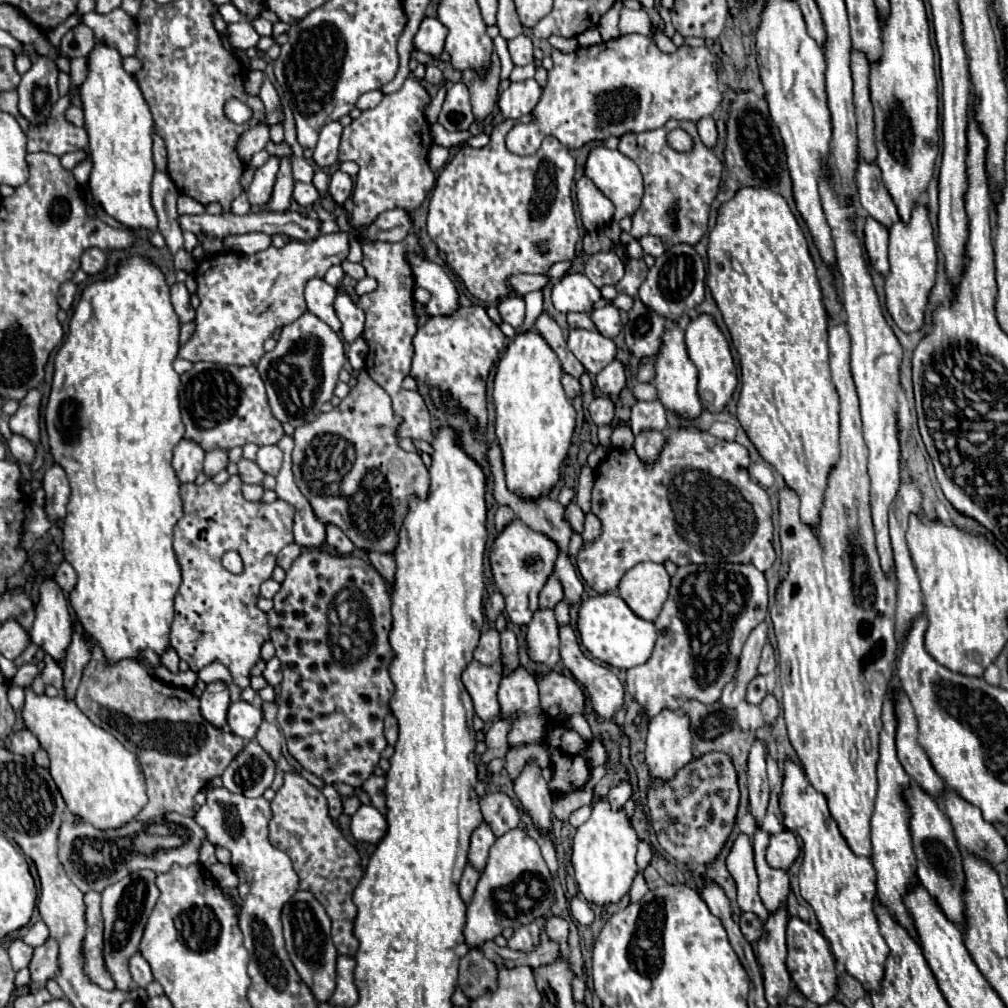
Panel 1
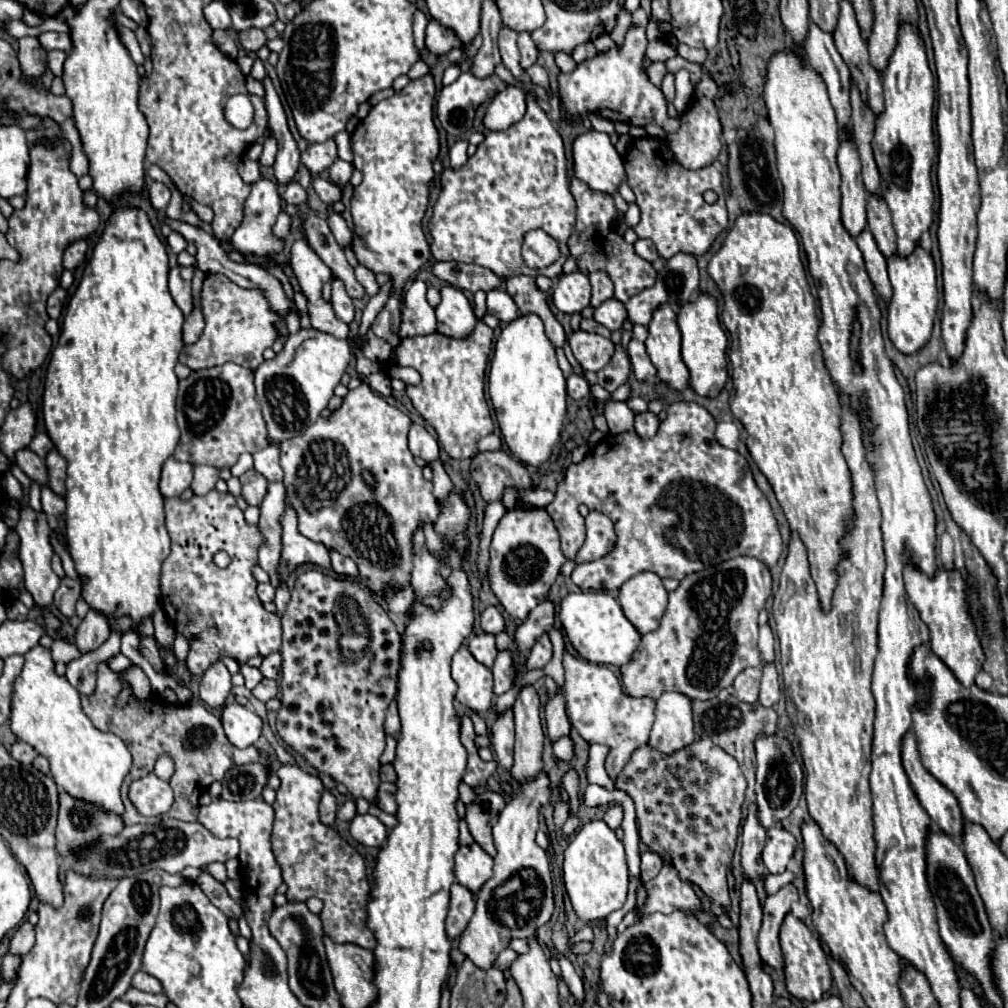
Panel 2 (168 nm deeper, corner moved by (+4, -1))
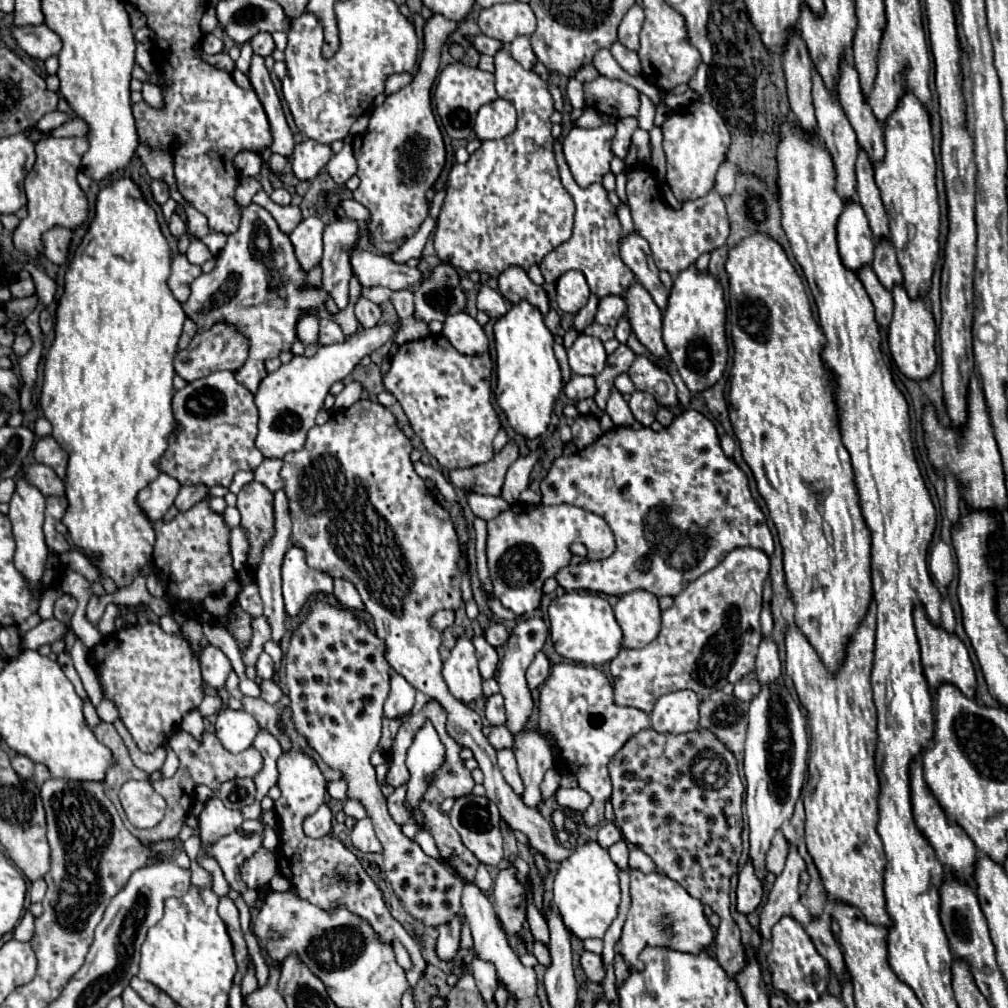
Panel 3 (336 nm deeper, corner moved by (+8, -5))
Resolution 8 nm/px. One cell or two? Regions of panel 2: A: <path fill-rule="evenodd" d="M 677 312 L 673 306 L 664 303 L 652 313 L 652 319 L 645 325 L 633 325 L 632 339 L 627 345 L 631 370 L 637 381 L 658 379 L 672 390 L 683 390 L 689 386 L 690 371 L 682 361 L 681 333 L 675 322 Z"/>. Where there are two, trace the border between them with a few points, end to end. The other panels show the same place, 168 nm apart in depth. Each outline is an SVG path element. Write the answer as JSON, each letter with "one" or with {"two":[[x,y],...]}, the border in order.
{"A":{"two":[[647,326],[644,346],[649,359],[656,369],[656,378]]}}

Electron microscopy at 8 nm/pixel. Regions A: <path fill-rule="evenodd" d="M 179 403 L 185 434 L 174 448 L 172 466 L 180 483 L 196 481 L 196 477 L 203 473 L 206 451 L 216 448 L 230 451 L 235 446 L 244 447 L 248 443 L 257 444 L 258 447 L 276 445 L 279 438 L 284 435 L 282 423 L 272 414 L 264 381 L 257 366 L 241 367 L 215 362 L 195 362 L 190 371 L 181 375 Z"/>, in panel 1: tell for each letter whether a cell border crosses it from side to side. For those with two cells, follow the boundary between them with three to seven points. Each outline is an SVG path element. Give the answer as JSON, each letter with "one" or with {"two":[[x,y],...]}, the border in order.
{"A":{"two":[[183,438],[187,437],[197,441],[205,451]]}}

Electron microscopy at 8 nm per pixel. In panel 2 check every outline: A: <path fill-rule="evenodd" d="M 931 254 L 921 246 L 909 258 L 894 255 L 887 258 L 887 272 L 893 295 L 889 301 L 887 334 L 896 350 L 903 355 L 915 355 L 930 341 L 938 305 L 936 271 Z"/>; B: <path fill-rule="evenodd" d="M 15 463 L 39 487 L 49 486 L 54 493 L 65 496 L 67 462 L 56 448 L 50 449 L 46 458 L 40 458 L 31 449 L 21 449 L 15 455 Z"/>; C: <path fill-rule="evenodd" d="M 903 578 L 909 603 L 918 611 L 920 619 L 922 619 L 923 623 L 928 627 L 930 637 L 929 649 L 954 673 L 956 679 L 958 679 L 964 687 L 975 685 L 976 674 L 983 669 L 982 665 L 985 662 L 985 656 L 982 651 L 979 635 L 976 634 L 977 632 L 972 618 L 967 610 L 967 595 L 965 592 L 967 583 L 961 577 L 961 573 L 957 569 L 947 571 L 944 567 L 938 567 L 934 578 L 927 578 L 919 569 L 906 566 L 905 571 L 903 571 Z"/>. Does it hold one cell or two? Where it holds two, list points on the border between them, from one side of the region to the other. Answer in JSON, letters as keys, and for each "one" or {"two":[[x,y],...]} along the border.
{"A":"one","B":{"two":[[45,458],[47,472],[48,485]]},"C":"one"}

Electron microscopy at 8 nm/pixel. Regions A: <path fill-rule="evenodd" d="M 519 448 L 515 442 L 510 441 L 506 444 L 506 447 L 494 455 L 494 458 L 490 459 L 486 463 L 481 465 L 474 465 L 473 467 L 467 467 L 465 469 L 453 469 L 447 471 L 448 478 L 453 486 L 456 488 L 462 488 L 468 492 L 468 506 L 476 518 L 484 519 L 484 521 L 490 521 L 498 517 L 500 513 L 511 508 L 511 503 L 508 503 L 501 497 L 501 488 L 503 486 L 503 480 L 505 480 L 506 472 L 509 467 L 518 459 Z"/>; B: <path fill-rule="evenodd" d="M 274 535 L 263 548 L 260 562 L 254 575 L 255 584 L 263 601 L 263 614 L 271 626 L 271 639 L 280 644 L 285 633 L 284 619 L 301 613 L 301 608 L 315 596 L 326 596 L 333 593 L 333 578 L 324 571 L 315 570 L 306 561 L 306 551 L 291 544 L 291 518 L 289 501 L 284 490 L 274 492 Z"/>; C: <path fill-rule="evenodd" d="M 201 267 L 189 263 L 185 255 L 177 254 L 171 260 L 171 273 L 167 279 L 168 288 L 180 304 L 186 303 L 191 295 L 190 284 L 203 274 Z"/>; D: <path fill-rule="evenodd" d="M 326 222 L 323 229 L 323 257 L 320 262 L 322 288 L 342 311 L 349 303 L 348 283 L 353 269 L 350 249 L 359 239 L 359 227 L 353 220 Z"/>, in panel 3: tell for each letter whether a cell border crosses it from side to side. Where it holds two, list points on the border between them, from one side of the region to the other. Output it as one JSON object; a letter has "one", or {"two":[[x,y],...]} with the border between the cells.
{"A":{"two":[[469,493],[484,494],[499,495]]},"B":{"two":[[291,544],[283,554],[280,567],[282,597],[284,610],[287,614]]},"C":"one","D":"one"}

